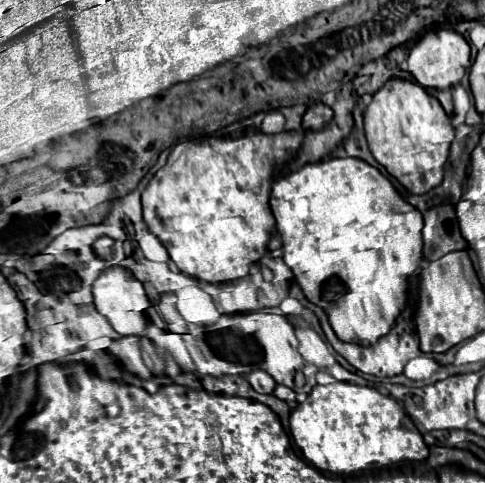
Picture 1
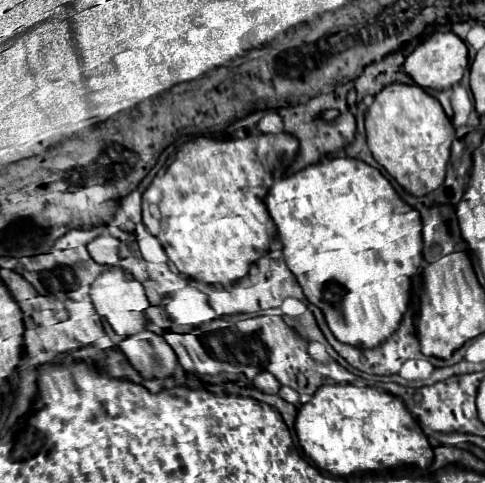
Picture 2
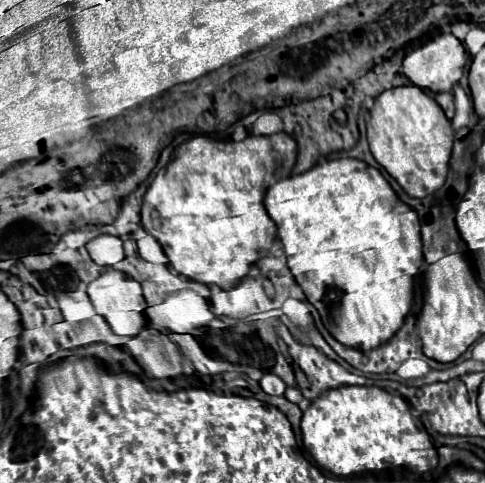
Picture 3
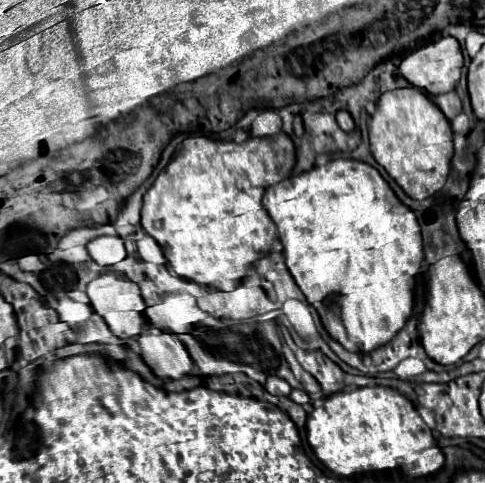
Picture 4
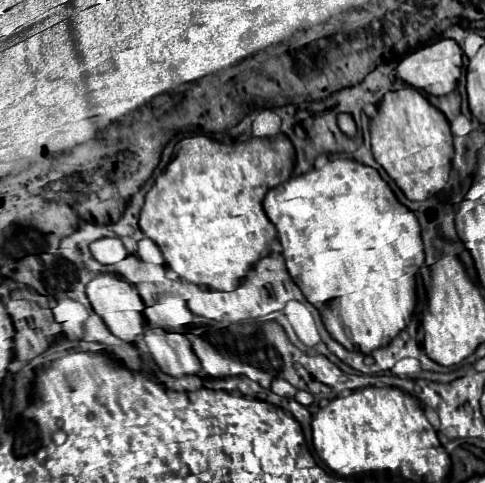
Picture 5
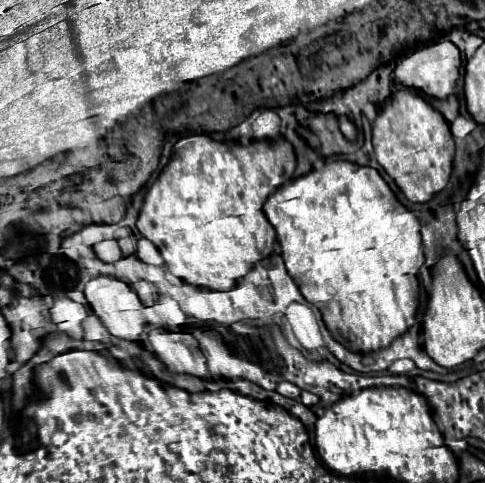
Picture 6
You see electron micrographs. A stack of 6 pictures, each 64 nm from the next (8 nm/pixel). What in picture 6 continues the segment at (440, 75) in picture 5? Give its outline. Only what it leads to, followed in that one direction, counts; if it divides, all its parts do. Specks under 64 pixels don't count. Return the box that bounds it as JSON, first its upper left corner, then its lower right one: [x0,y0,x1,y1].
[394,40,460,98]

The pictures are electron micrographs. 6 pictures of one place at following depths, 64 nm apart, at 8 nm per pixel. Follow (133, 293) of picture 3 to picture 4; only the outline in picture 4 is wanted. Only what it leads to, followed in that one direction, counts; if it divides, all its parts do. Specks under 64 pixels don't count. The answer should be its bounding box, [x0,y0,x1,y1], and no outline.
[88,272,144,338]

